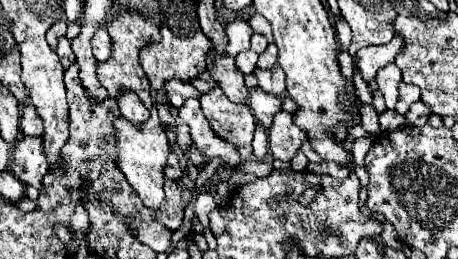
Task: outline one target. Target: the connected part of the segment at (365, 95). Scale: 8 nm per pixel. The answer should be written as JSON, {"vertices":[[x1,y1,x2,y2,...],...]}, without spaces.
{"vertices":[[355,67,355,71,353,71,353,81,355,81,355,89,357,89,359,99,361,99,365,105,373,105,373,95,371,95,371,89,369,89,367,81,363,81,361,73,357,73,357,67]]}

